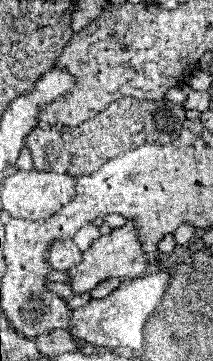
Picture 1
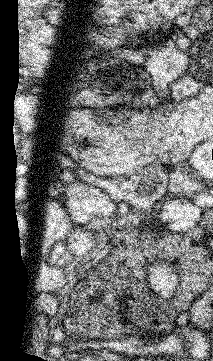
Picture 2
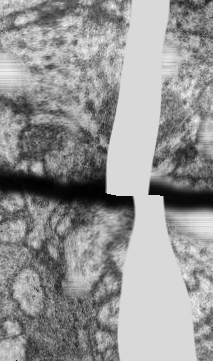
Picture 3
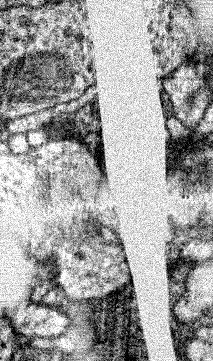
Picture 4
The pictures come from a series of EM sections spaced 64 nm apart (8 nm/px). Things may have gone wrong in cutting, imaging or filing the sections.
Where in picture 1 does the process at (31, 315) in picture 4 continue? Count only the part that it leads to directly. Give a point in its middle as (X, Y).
(117, 322)

